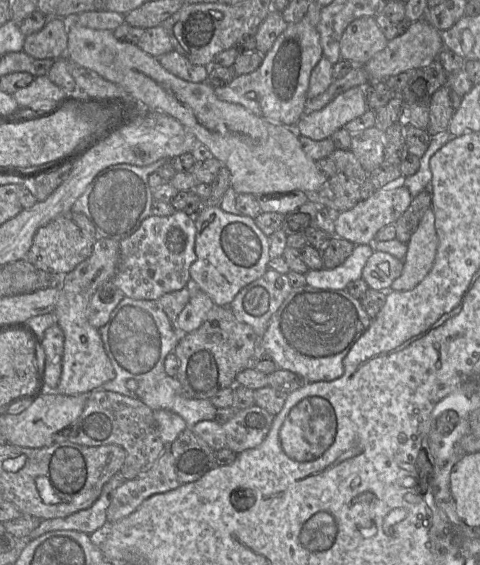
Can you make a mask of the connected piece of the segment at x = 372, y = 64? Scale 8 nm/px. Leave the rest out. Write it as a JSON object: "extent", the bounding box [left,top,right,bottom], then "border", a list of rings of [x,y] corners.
{"extent":[363,18,444,82],"border":[[[424,18],[409,23],[406,31],[389,40],[386,47],[368,60],[363,68],[370,82],[384,81],[387,77],[405,71],[411,71],[426,65],[438,57],[444,48],[441,33]]]}

